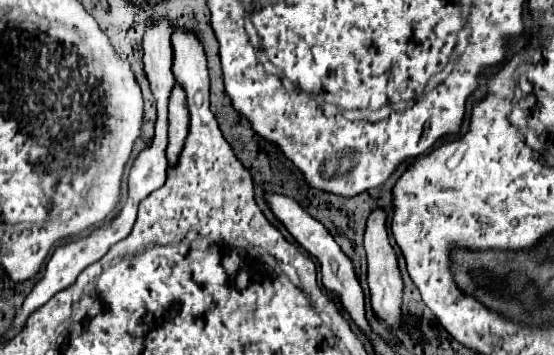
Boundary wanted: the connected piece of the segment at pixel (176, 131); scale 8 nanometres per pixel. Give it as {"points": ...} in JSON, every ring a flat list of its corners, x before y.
{"points":[[174,82,172,92,170,92,170,102,168,102,168,148,166,148,166,158,168,166,172,168,178,162,180,150,184,148,188,136,188,104,186,104,186,94,180,82]]}

